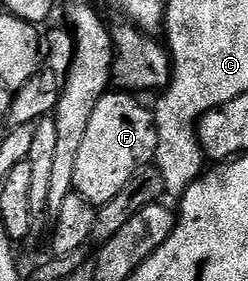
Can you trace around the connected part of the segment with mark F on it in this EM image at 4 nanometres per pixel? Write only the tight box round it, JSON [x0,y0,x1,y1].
[74,91,156,207]

